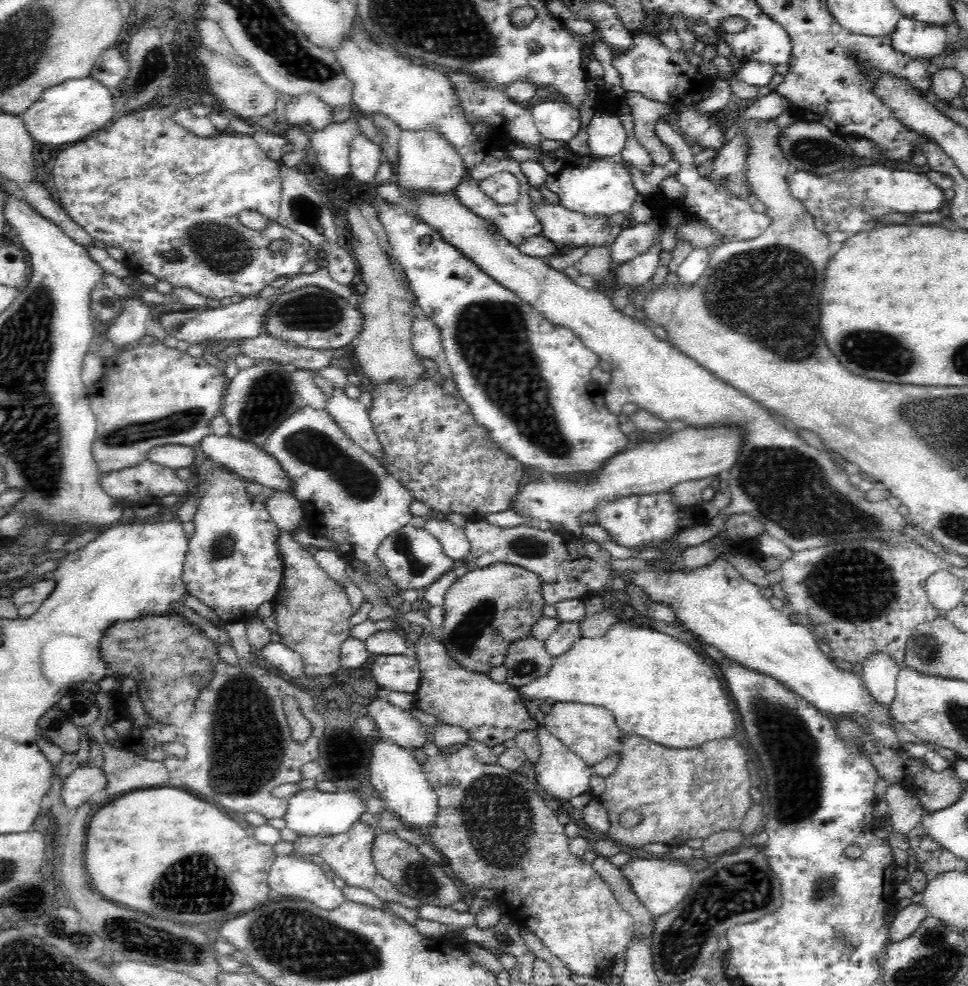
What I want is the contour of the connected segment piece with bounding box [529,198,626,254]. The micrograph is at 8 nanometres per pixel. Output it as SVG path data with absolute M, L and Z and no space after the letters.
M544 198L542 202L533 202L530 200L529 210L532 215L537 218L541 224L541 236L548 239L560 254L566 254L568 250L576 248L590 248L591 250L598 250L598 248L610 249L616 238L620 236L620 232L626 227L626 224L612 224L610 217L612 214L588 214L576 212L576 210L566 209L560 204L550 204Z

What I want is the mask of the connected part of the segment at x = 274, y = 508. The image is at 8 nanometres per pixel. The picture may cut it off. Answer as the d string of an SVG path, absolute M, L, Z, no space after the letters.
M284 493L273 495L266 502L273 521L278 525L281 531L296 535L300 530L302 522L306 521L306 509L294 495L286 495Z

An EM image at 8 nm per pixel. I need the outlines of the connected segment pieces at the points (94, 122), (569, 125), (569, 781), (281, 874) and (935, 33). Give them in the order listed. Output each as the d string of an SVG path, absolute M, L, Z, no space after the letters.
M88 77L46 89L20 117L32 141L54 146L73 145L104 128L104 124L112 118L113 103L109 89Z
M540 101L530 108L530 115L540 138L544 140L556 140L568 145L582 128L579 107L566 101Z
M539 726L540 755L534 763L536 781L556 800L569 801L589 791L588 768L580 756Z
M303 855L277 856L271 866L268 882L273 894L276 892L276 894L284 894L284 898L304 899L323 909L336 908L345 900L342 889L336 887L324 874L322 864L306 860Z
M902 16L891 33L895 47L910 56L940 55L947 50L948 25L950 22L922 22Z

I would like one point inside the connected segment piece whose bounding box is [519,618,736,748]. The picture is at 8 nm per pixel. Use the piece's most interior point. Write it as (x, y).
(657, 688)

